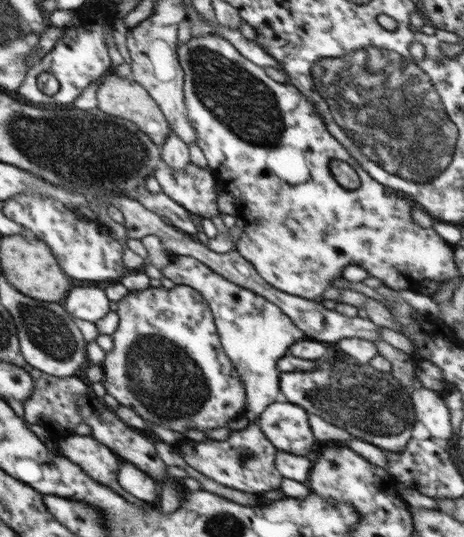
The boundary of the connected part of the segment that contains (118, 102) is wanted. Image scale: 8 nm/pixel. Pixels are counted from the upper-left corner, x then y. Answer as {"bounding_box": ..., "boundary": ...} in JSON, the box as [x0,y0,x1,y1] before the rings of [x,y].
{"bounding_box":[97,73,171,147],"boundary":[[[112,73],[100,81],[97,98],[97,107],[104,113],[131,121],[158,147],[165,143],[171,130],[169,123],[154,98],[136,81],[131,78],[122,78],[118,74]]]}

